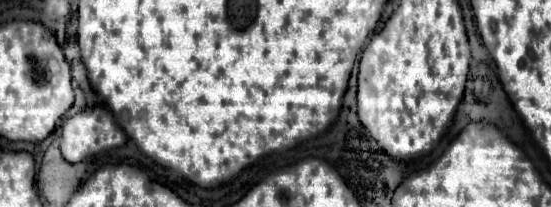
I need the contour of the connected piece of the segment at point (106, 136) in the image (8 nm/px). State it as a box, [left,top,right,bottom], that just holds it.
[61,107,125,163]

